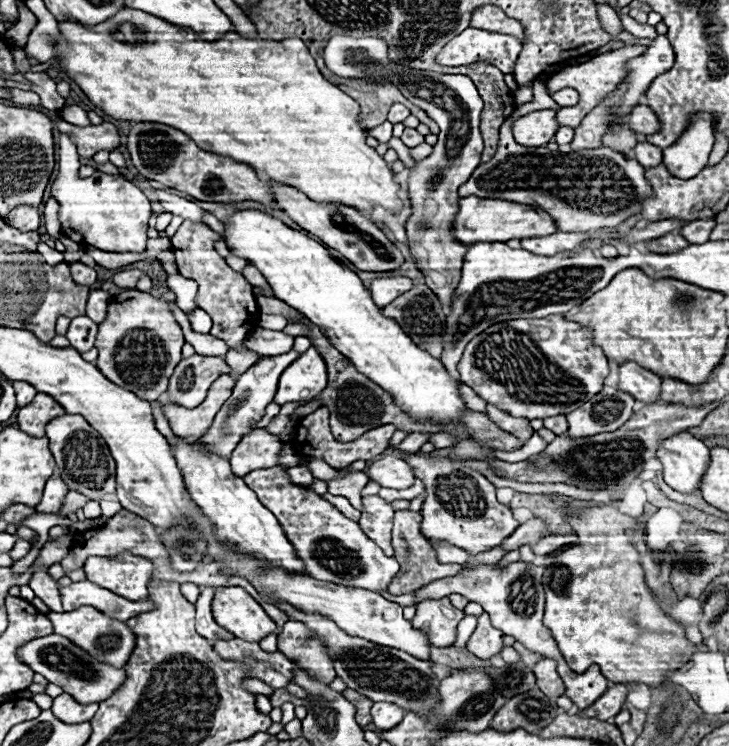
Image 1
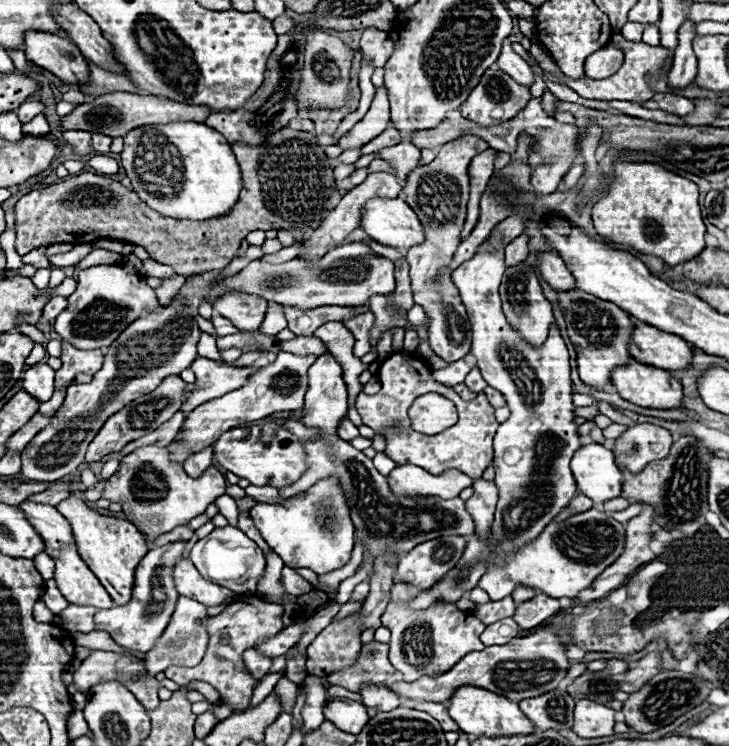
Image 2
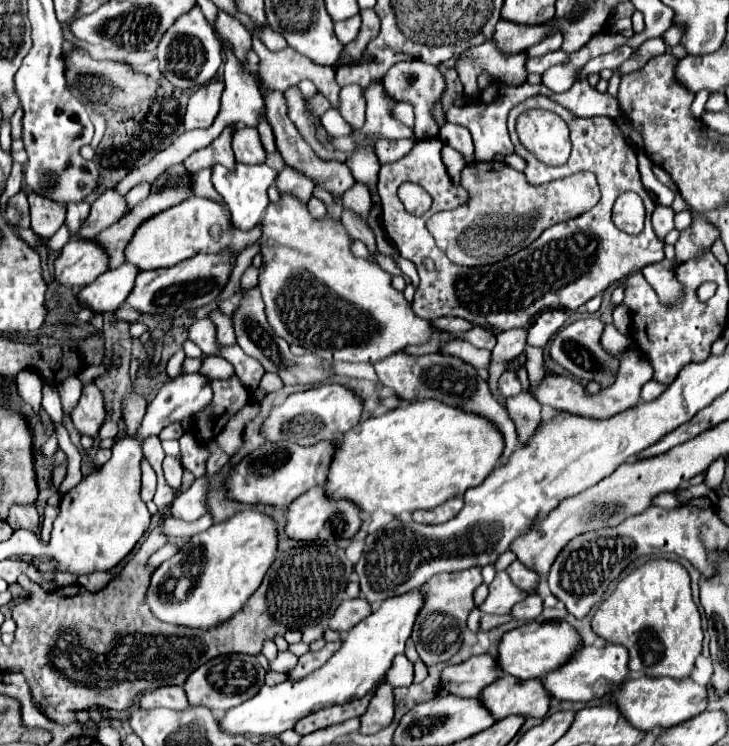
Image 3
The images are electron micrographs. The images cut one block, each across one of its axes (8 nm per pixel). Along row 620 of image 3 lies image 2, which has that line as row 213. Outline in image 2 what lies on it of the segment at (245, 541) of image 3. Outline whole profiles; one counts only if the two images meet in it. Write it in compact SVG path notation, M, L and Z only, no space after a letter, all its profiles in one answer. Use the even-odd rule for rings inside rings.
M170 122L170 124L148 124L134 128L124 138L124 150L122 150L122 168L126 170L126 176L132 180L134 192L154 210L160 214L172 216L172 218L190 218L190 220L202 220L202 218L216 218L226 214L230 206L238 200L238 194L242 190L242 178L236 164L236 158L230 150L230 144L218 134L216 130L210 130L206 124L198 122Z

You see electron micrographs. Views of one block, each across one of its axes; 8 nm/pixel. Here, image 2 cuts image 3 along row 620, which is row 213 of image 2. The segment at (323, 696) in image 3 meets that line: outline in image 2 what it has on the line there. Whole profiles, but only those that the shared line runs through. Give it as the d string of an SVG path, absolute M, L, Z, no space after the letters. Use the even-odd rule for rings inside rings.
M370 198L362 210L360 228L376 242L408 250L424 242L424 230L412 208L400 198Z

